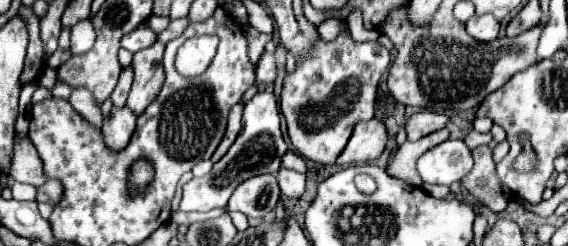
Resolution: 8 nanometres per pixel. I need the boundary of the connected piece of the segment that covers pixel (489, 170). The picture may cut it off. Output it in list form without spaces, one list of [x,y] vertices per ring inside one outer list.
[[[479,146],[473,150],[475,166],[473,170],[461,180],[461,186],[473,194],[483,206],[493,212],[503,212],[507,204],[513,200],[513,192],[501,184],[495,172],[495,162],[491,158],[489,146]]]

